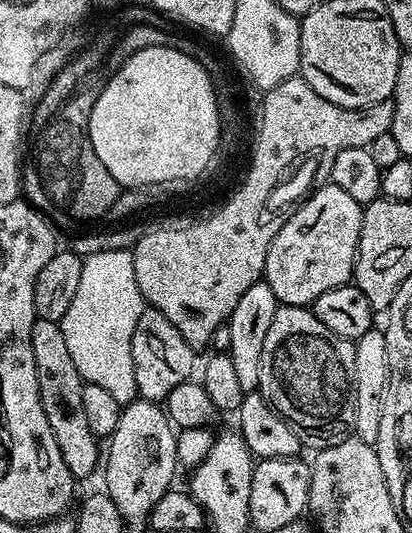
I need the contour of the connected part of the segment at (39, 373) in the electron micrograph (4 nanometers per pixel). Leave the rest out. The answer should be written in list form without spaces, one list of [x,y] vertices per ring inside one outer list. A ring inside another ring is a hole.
[[[35,318],[32,325],[32,357],[36,361],[36,377],[40,389],[40,401],[44,405],[44,417],[48,417],[48,425],[52,425],[52,433],[56,437],[56,445],[60,445],[60,457],[64,457],[64,465],[75,477],[90,475],[94,466],[99,466],[99,436],[92,433],[88,425],[88,417],[82,408],[83,379],[76,369],[76,361],[72,361],[72,353],[68,353],[68,344],[64,342],[61,322],[53,323],[47,319]]]

